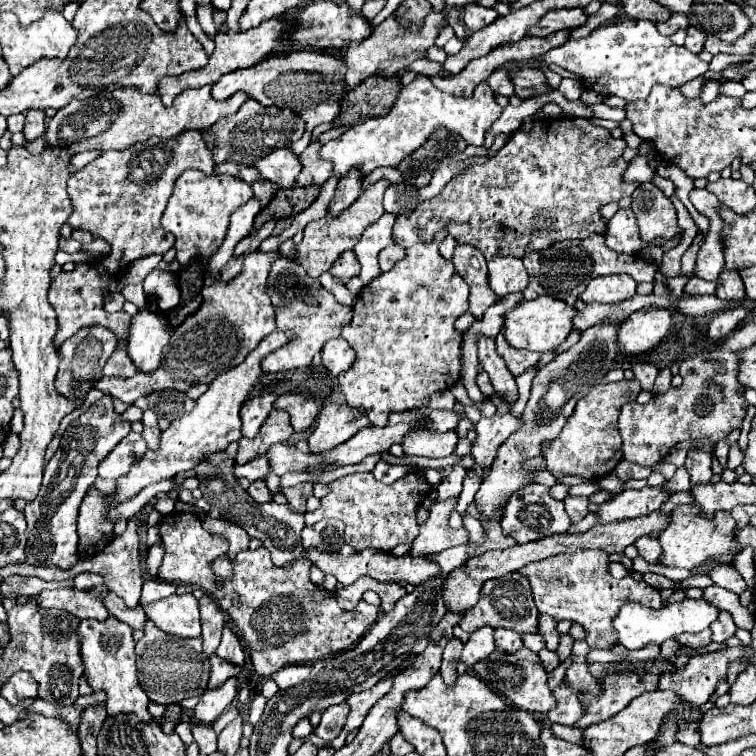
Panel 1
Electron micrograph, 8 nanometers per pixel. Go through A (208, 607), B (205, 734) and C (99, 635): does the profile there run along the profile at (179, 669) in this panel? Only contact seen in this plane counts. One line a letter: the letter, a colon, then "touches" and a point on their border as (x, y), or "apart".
A: touches (202, 647)
B: apart
C: touches (137, 675)

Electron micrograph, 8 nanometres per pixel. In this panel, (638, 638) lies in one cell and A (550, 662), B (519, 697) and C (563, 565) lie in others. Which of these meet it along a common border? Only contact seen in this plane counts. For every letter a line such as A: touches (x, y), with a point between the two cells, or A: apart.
A: apart
B: apart
C: touches (627, 603)

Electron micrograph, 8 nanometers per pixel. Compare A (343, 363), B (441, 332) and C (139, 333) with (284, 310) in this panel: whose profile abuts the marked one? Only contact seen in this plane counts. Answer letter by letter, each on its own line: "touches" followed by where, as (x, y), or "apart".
A: touches (327, 341)
B: touches (349, 323)
C: apart

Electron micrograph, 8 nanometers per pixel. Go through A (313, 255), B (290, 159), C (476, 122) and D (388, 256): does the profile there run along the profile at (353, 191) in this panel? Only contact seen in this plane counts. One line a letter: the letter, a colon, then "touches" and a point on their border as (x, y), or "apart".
A: touches (345, 209)
B: apart
C: touches (349, 174)
D: apart

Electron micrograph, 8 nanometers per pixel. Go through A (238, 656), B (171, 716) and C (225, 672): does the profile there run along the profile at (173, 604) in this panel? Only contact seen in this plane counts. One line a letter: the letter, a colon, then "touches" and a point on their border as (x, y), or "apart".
A: apart
B: apart
C: apart

